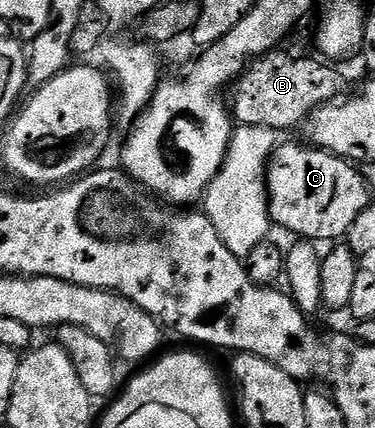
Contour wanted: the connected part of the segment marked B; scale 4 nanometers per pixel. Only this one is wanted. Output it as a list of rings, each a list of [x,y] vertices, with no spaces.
[[[281,51],[257,57],[232,85],[231,116],[238,125],[267,126],[278,134],[285,134],[288,128],[297,128],[300,124],[302,127],[316,108],[331,103],[346,91],[345,76],[337,69],[340,67],[321,58],[300,60]]]

